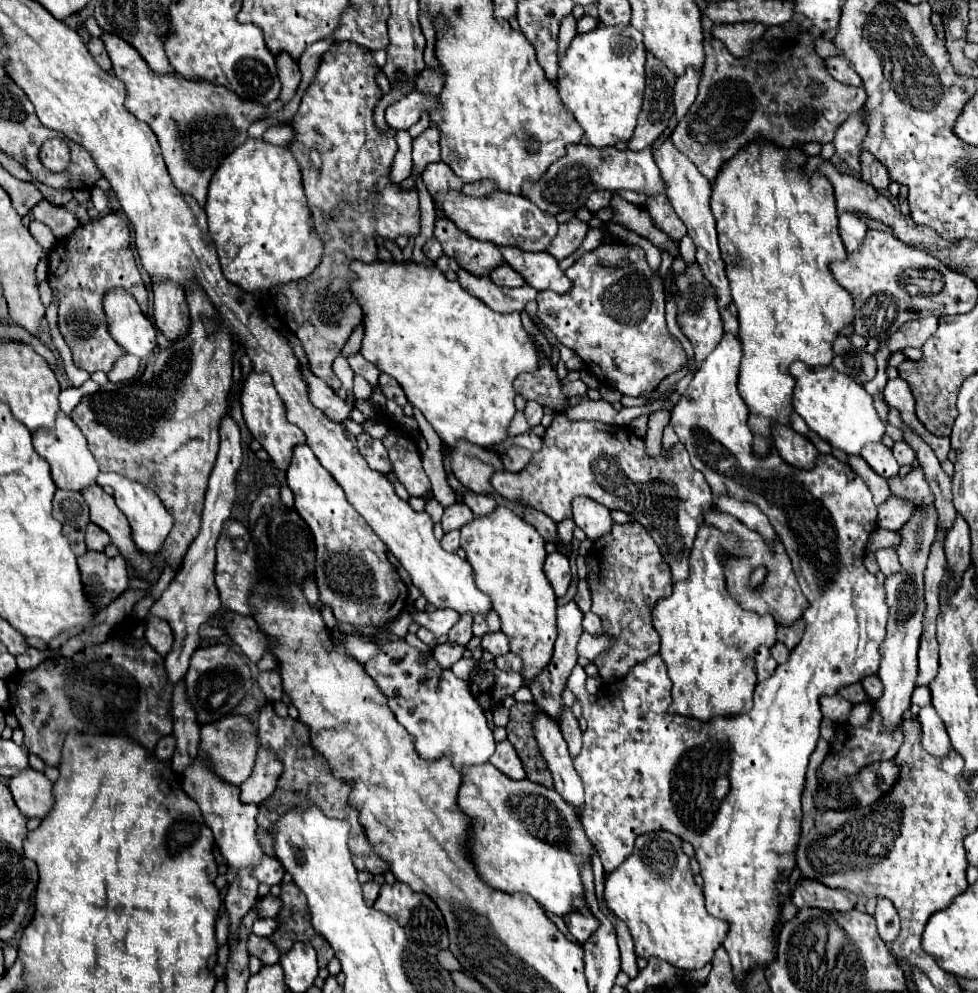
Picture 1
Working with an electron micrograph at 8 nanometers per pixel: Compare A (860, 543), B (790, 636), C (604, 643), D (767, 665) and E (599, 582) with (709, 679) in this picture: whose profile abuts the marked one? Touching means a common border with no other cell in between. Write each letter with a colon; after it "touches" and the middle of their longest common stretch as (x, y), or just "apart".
A: touches (696, 717)
B: touches (776, 632)
C: apart
D: touches (754, 660)
E: touches (651, 617)

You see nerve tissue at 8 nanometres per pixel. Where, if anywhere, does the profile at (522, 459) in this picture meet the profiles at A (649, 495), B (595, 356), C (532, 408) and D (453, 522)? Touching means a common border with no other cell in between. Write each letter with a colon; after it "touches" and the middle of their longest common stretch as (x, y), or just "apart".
A: touches (523, 468)
B: apart
C: apart
D: apart

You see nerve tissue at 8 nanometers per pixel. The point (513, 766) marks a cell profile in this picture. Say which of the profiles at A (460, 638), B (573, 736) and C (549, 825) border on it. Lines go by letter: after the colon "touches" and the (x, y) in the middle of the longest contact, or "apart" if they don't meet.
A: apart
B: apart
C: touches (504, 773)

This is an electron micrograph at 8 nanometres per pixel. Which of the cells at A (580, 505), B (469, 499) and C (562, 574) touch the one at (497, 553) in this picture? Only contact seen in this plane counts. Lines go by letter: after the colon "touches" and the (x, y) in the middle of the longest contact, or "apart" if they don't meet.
A: apart
B: touches (486, 514)
C: touches (547, 578)

